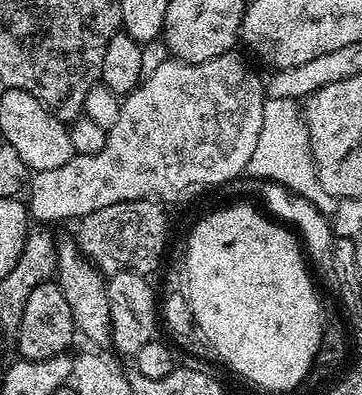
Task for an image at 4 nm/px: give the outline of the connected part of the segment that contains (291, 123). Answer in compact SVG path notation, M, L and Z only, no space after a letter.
M278 98L265 101L262 108L262 132L258 132L258 144L254 148L254 156L250 156L250 164L246 171L247 177L268 179L270 181L282 182L294 193L300 194L306 200L310 201L321 211L321 213L330 216L336 210L337 199L322 188L322 184L316 176L316 161L312 155L312 145L308 135L308 125L304 122L304 115L297 99Z

